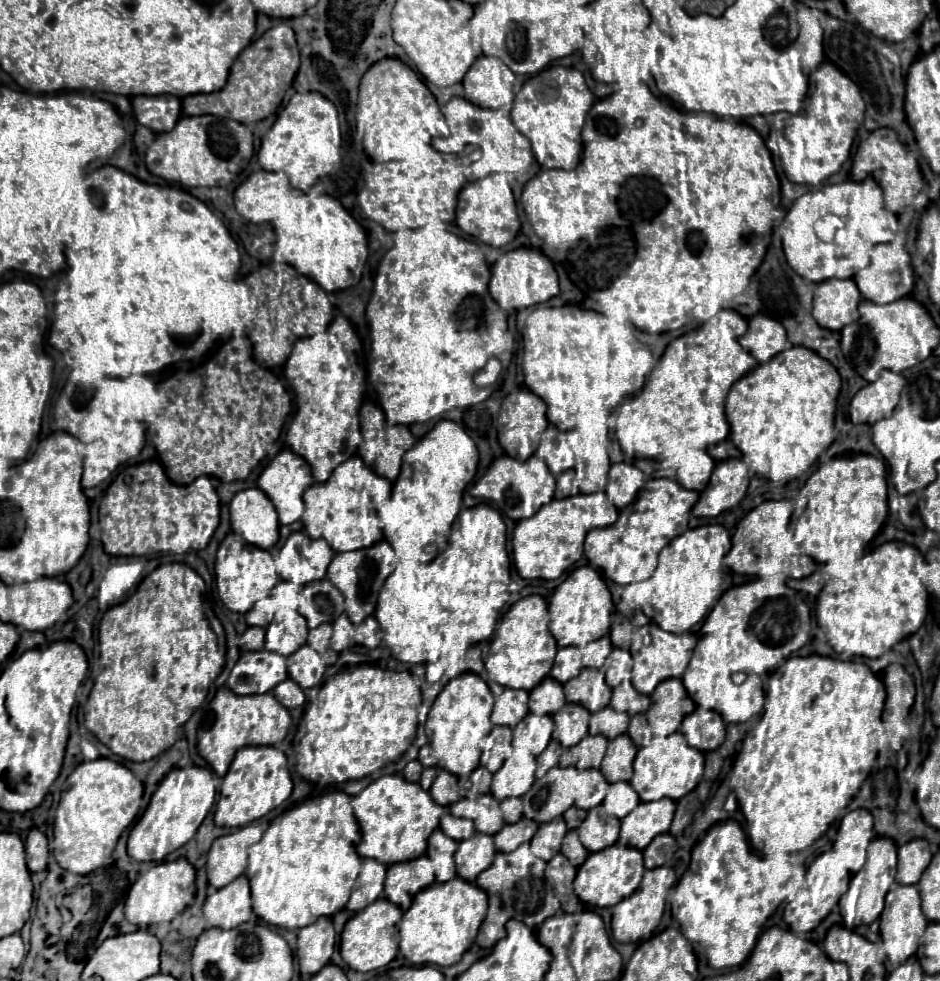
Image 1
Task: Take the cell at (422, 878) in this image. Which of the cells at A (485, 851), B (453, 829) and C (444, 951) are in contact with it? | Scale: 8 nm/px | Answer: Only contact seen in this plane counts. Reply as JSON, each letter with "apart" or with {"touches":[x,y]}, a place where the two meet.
{"A":"apart","B":"apart","C":{"touches":[416,894]}}

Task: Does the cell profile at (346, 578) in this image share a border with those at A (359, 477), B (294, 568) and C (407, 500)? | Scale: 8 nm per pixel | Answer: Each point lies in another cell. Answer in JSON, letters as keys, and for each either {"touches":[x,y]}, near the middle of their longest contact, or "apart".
{"A":{"touches":[359,550]},"B":{"touches":[327,565]},"C":{"touches":[393,550]}}

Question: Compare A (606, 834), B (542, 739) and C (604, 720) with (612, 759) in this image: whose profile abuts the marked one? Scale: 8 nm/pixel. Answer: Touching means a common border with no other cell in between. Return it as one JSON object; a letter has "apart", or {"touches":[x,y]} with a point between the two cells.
{"A":"apart","B":"apart","C":{"touches":[616,736]}}

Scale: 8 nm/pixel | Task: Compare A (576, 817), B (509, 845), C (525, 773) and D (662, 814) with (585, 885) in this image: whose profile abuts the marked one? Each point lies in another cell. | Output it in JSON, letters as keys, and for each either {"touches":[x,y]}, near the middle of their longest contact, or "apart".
{"A":"apart","B":"apart","C":"apart","D":{"touches":[629,846]}}

